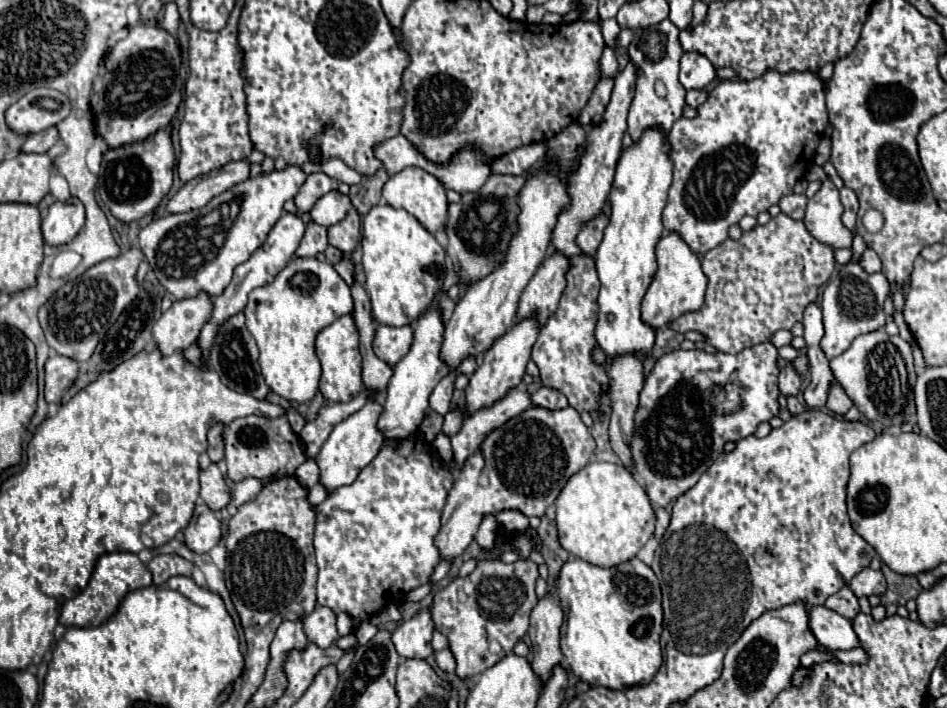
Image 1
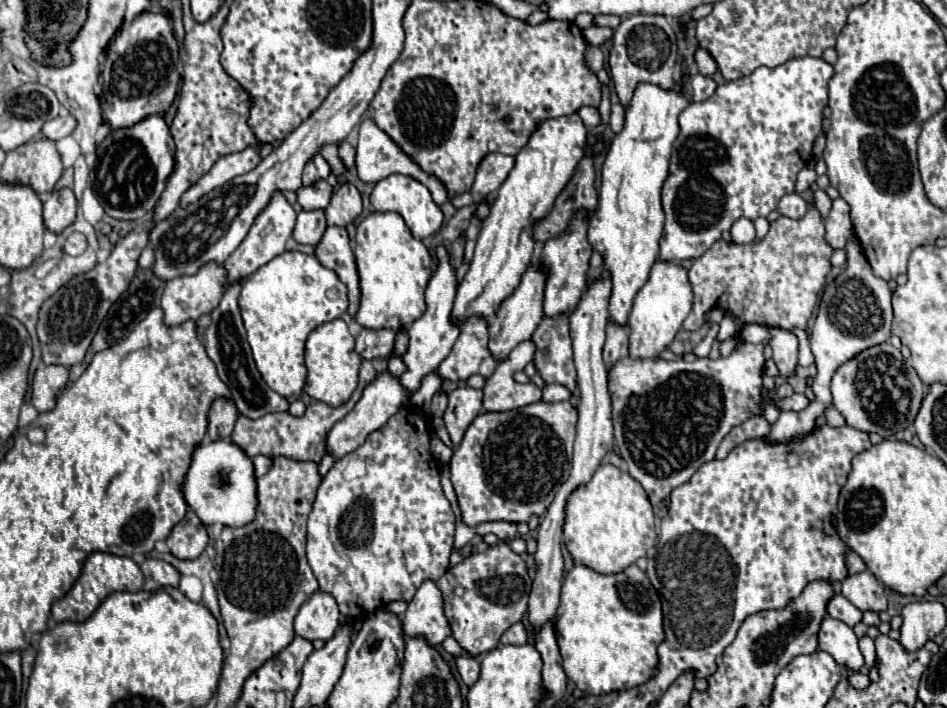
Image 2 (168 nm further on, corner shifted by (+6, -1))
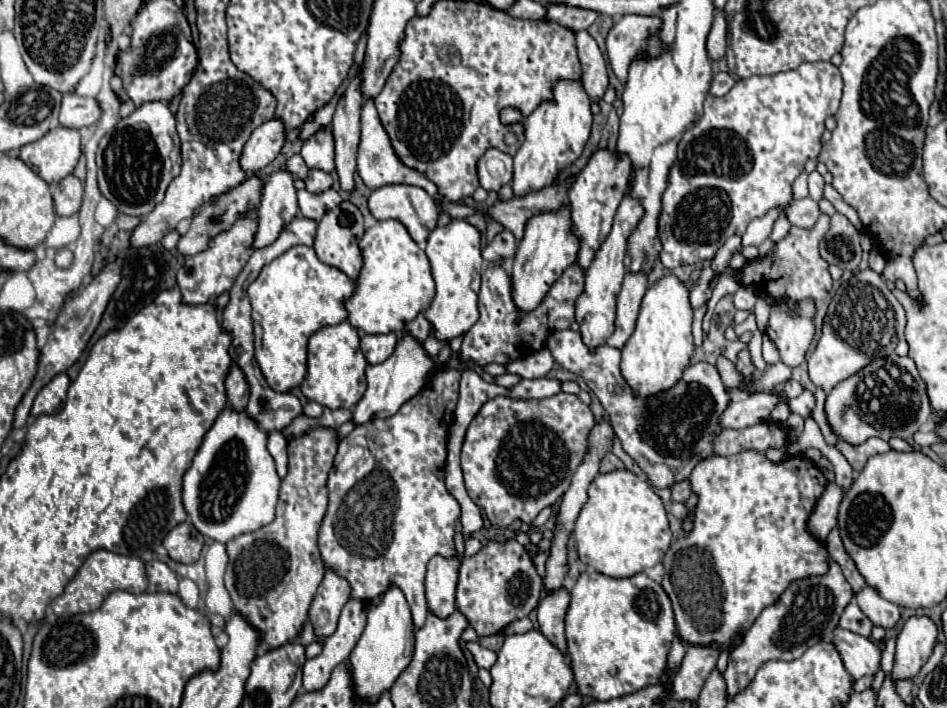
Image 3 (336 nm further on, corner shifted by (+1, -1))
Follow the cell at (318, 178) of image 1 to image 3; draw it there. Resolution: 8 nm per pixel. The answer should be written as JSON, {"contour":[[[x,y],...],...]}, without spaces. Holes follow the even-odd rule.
{"contour":[[[322,127],[318,129],[312,137],[304,141],[304,147],[300,151],[308,167],[314,169],[324,169],[324,171],[334,171],[334,137],[332,137],[332,127]]]}

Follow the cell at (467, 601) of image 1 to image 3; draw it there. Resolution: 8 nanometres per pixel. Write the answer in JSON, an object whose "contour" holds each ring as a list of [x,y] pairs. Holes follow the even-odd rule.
{"contour":[[[508,539],[504,543],[488,541],[476,555],[462,557],[456,587],[456,609],[468,617],[478,635],[496,635],[508,623],[528,617],[542,597],[542,587],[542,577],[536,573],[530,555],[516,539]]]}

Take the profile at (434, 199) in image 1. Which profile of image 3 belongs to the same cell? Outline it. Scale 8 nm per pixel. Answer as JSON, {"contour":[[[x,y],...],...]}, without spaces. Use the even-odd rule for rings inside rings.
{"contour":[[[384,185],[384,187],[376,189],[376,191],[372,191],[372,195],[368,197],[368,209],[370,209],[372,217],[378,219],[378,221],[384,221],[384,219],[400,221],[408,229],[410,237],[420,247],[426,245],[428,233],[436,227],[438,213],[440,213],[436,201],[424,189],[416,189],[412,185]]]}

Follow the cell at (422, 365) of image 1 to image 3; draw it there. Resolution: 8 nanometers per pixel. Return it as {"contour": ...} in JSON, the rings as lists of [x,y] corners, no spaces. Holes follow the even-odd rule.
{"contour":[[[452,219],[448,225],[438,227],[430,233],[426,255],[432,265],[432,275],[436,281],[436,295],[426,309],[426,317],[432,323],[432,335],[442,341],[450,341],[464,335],[480,317],[478,313],[478,291],[482,275],[482,255],[480,255],[480,231],[464,219]]]}

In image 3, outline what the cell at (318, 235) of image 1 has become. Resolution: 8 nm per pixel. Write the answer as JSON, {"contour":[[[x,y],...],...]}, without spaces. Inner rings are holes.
{"contour":[[[306,189],[298,191],[298,205],[304,217],[312,217],[314,221],[320,221],[320,217],[328,211],[334,209],[342,201],[340,193],[334,189],[326,189],[322,193],[310,193]]]}

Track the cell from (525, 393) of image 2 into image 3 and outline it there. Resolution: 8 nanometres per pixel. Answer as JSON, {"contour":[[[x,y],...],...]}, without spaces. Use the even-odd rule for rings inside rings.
{"contour":[[[522,379],[518,385],[514,385],[510,389],[510,397],[516,399],[544,399],[544,397],[552,397],[556,393],[560,393],[560,381],[558,379]]]}

